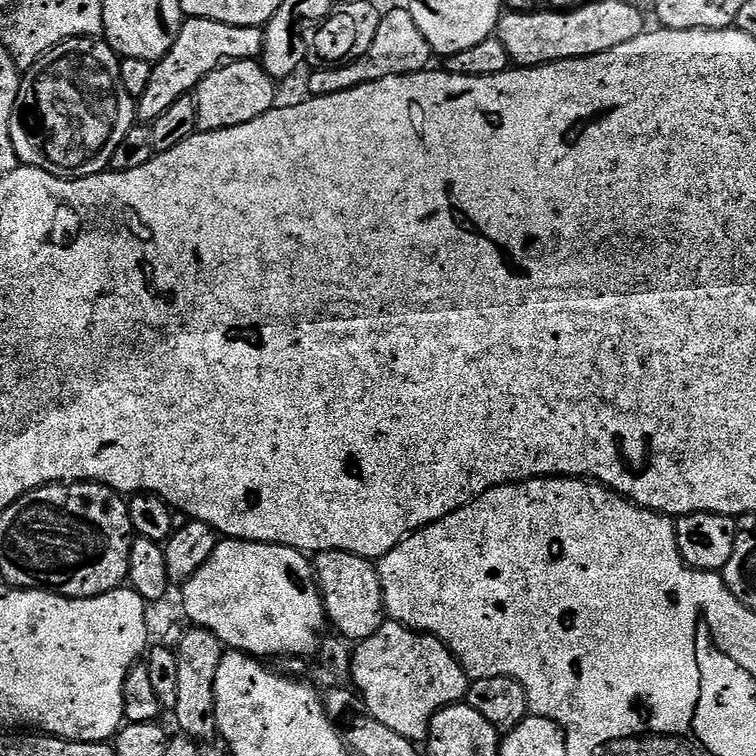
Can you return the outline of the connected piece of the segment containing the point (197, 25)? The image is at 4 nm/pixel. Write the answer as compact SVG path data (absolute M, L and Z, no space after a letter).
M206 18L185 19L174 46L152 65L146 94L136 100L136 114L141 121L157 120L178 98L195 93L196 88L215 68L234 60L256 60L264 51L264 34L254 26L230 26Z

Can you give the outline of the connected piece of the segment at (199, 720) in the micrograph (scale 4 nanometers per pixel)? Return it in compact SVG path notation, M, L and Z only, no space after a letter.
M191 627L185 631L180 646L176 649L178 662L178 698L172 709L176 716L177 728L183 735L200 744L216 740L218 736L216 716L216 695L214 684L218 666L224 653L224 646L212 632Z

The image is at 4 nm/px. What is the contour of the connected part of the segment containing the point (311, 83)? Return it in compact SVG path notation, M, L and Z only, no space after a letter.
M407 7L392 8L381 15L374 42L370 42L370 50L366 50L362 58L349 64L317 67L316 73L308 80L309 93L312 96L329 96L342 90L350 90L354 86L362 86L366 82L423 72L431 65L428 64L431 60L434 60L434 53L430 42L426 42L422 30L418 30L418 25L414 23Z

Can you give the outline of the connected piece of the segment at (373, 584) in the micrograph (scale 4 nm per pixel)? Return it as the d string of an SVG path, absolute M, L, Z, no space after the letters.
M318 552L314 556L316 581L320 583L320 597L324 599L324 614L332 624L351 642L370 638L386 622L384 591L380 581L379 567L369 557L353 552Z

